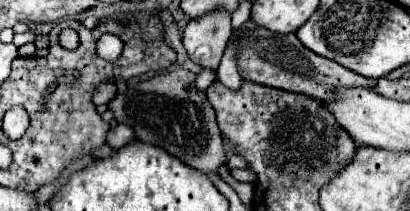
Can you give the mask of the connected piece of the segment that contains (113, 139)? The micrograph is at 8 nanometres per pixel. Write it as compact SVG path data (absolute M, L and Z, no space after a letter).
M116 125L116 127L112 127L110 133L108 133L108 145L114 147L114 149L120 149L120 147L132 143L132 141L138 141L138 139L136 139L136 135L132 135L130 127Z

